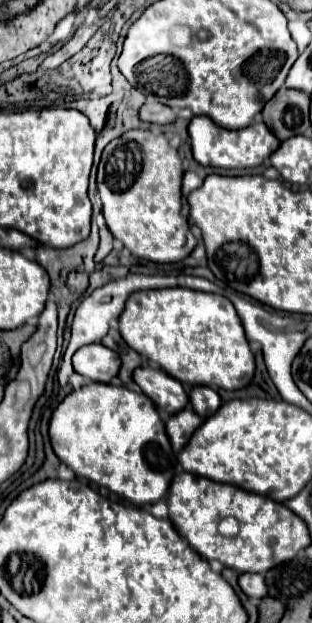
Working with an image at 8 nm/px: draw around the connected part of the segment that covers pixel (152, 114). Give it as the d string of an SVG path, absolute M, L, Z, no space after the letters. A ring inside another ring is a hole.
M146 103L140 109L140 119L150 121L150 123L172 123L176 119L176 111L172 111L166 105L150 105L150 103Z

